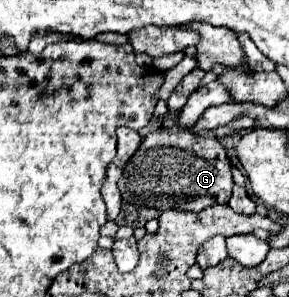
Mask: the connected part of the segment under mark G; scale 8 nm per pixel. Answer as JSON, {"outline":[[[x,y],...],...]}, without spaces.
{"outline":[[[180,128],[148,132],[118,180],[122,202],[156,208],[160,212],[200,212],[212,204],[228,204],[232,186],[232,162],[222,144],[216,138],[194,136]]]}

